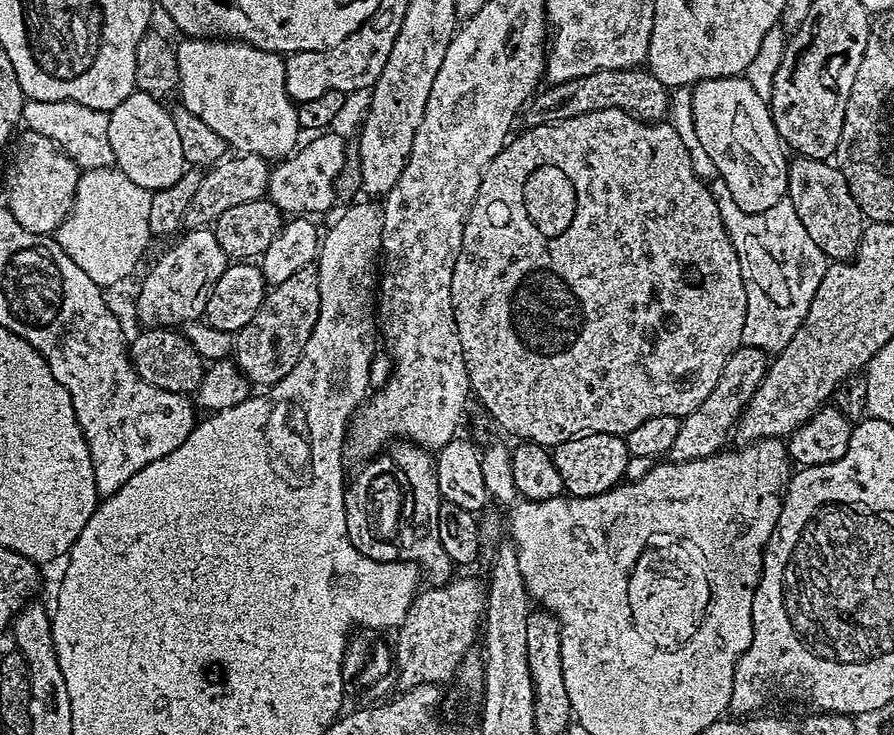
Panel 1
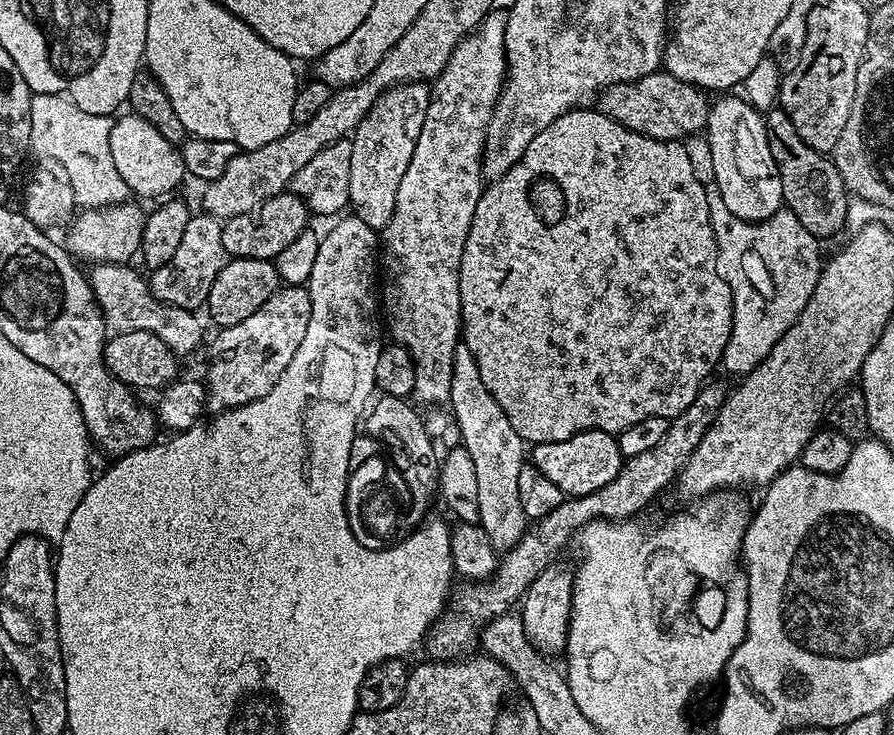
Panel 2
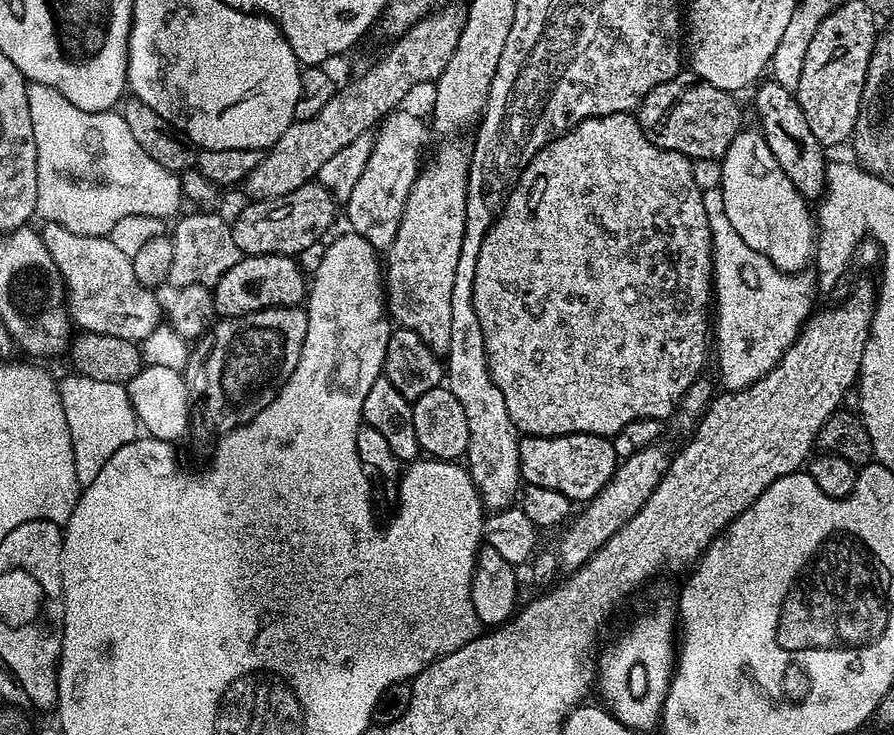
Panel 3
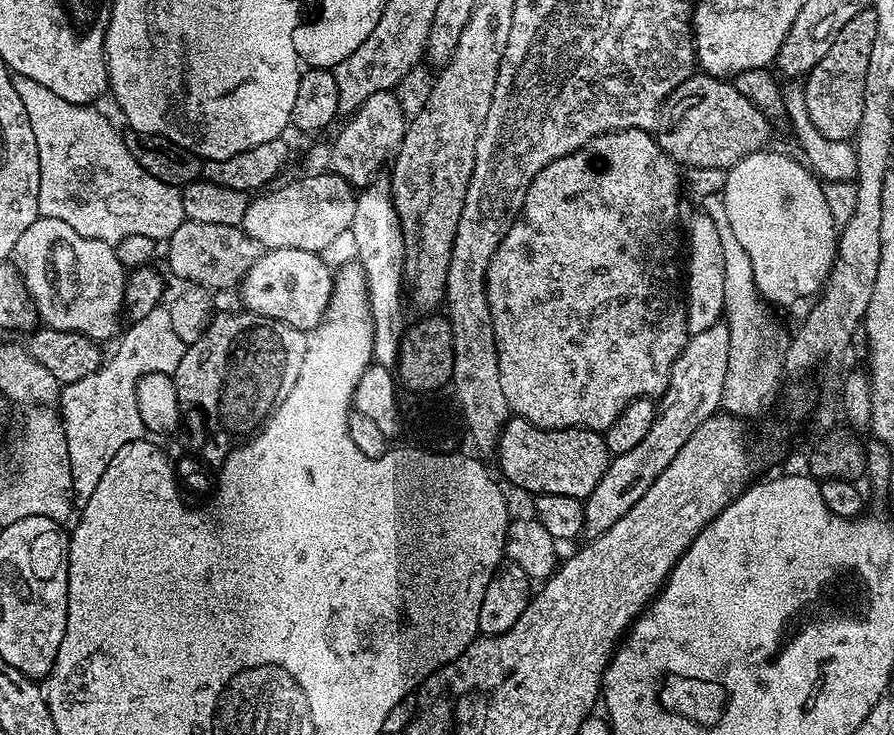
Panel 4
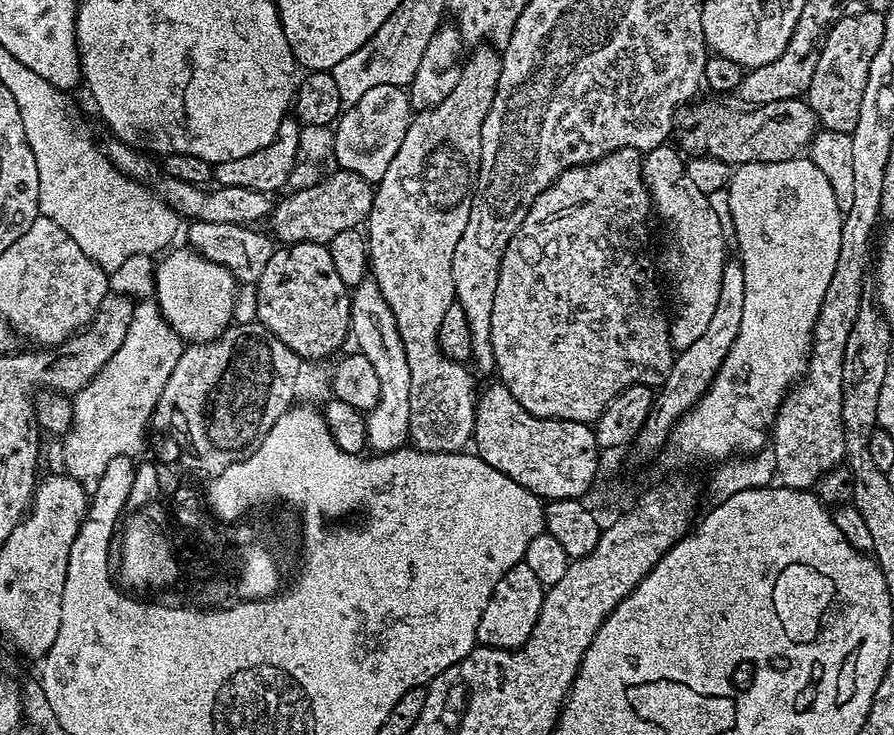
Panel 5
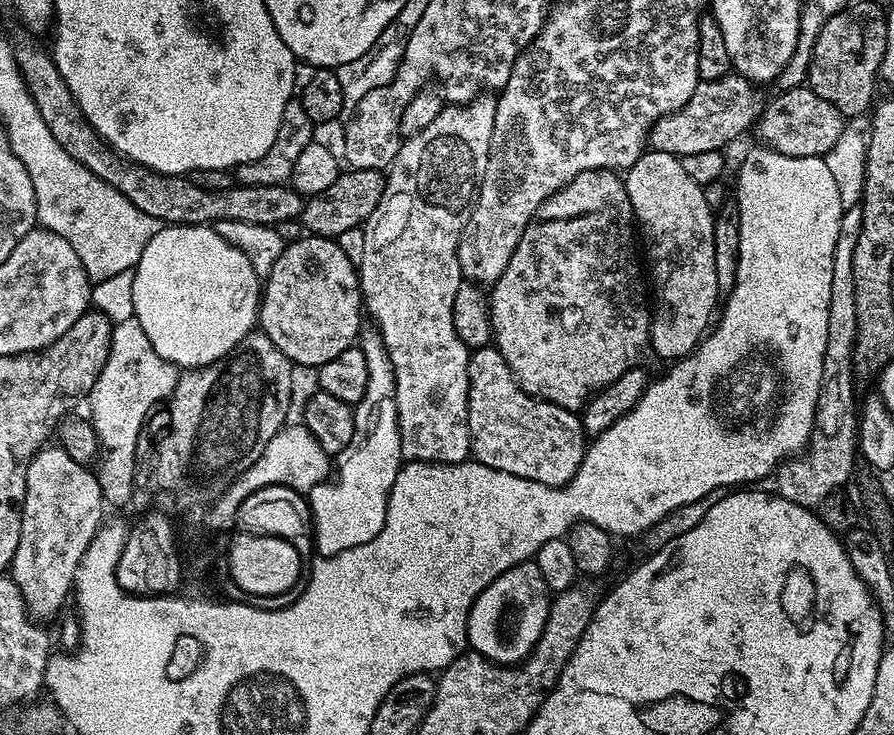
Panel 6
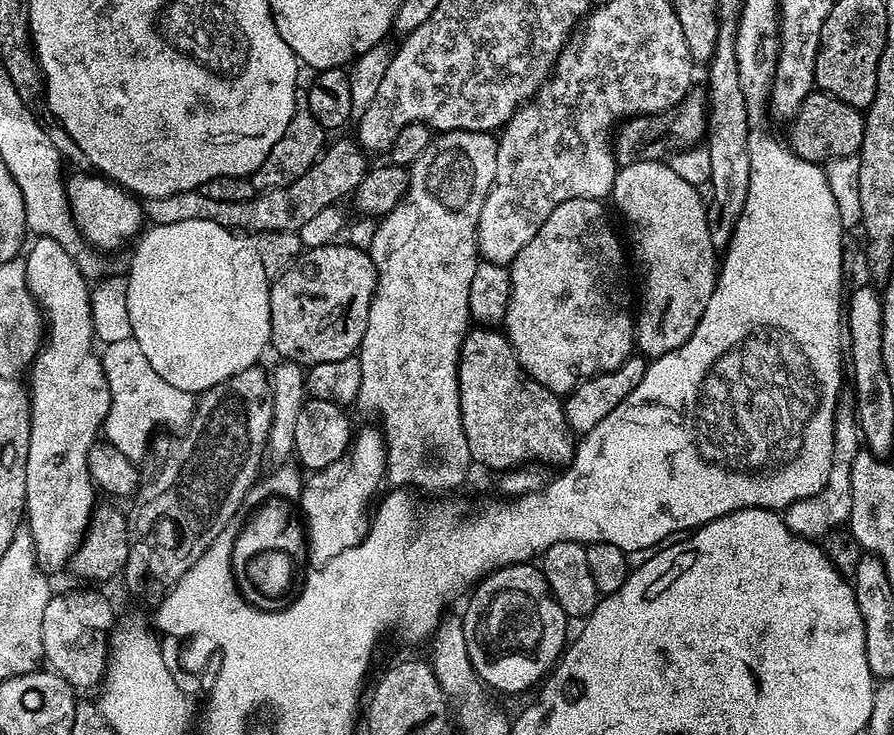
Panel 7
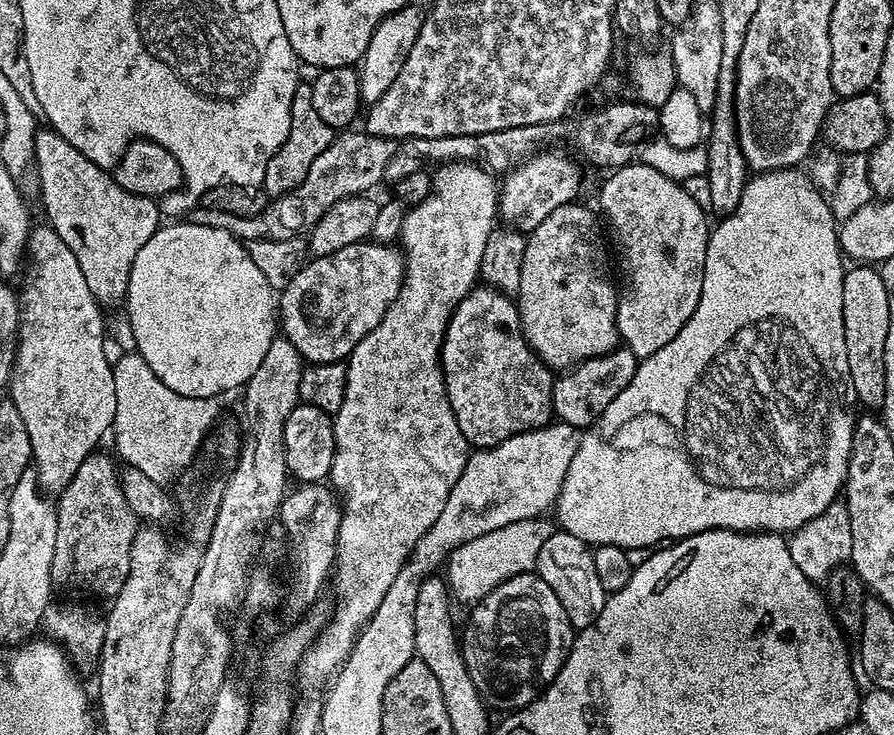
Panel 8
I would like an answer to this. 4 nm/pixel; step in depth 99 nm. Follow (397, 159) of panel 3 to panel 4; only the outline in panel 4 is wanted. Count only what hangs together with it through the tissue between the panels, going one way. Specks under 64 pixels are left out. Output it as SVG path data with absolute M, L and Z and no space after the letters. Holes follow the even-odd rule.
M377 178L367 188L359 189L354 206L354 222L350 229L356 247L358 263L366 274L370 294L370 314L374 322L372 359L377 364L395 369L400 339L404 337L406 319L400 301L400 284L406 280L406 237L392 201L392 185L387 179Z

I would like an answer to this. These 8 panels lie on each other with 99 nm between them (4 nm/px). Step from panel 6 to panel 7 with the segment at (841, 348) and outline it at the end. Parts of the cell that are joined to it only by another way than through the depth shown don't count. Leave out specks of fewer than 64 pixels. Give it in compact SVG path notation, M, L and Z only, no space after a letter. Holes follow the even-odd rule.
M844 390L840 393L840 400L836 403L836 421L834 422L834 458L830 466L828 484L818 490L810 498L795 500L783 513L784 521L798 536L805 538L823 538L834 529L847 525L850 518L850 506L854 503L852 483L850 482L850 466L854 458L862 451L860 427L856 421L856 393Z

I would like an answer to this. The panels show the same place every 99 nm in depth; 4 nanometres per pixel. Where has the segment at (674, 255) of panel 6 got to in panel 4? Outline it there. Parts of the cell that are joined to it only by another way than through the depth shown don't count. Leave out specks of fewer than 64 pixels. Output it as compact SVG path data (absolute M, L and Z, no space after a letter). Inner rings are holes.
M696 210L686 220L686 322L691 335L696 335L714 326L724 316L724 295L726 294L726 262L722 258L722 238L718 238L718 226L714 226L714 218L707 216L702 210Z

